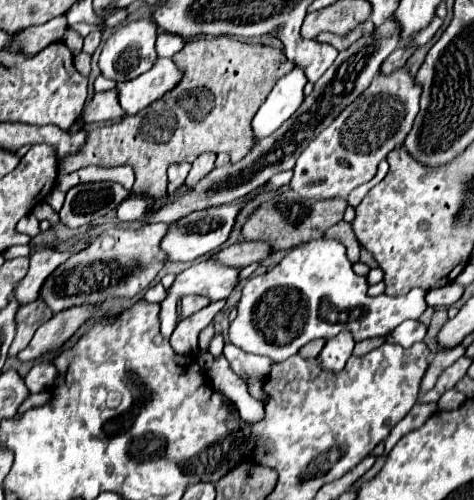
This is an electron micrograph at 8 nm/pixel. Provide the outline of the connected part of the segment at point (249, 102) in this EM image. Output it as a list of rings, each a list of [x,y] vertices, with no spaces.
[[[233,37],[191,39],[173,55],[173,61],[185,71],[181,83],[173,91],[133,117],[123,117],[119,123],[89,131],[83,149],[79,149],[79,153],[69,153],[69,157],[61,161],[59,171],[73,173],[89,165],[131,165],[135,171],[133,191],[163,199],[167,195],[169,165],[181,161],[193,163],[205,151],[225,151],[231,155],[231,163],[245,157],[253,145],[251,117],[255,117],[275,81],[293,69],[293,63],[285,61],[279,47],[243,43]]]

